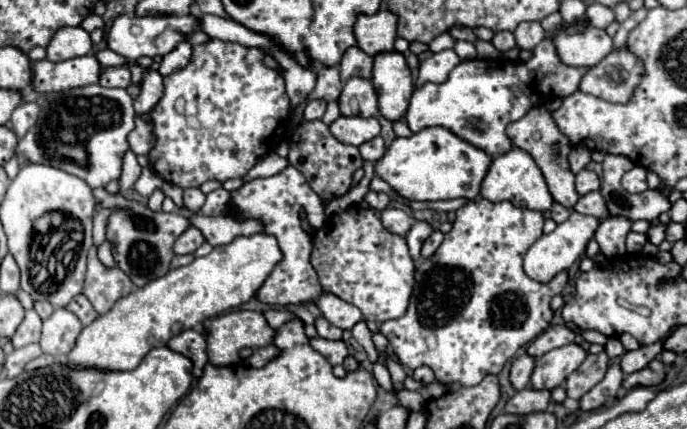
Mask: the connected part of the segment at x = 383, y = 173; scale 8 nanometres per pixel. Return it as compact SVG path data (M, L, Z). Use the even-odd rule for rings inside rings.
M425 127L411 137L395 137L385 155L375 163L375 175L407 201L441 201L479 195L485 169L489 169L491 157L473 149L467 141L461 141L455 133L443 127Z

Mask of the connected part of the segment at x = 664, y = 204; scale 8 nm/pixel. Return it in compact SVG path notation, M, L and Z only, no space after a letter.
M605 155L603 161L603 183L601 183L601 195L607 203L609 215L625 217L629 221L653 221L661 213L671 209L669 197L659 189L648 189L645 193L631 195L623 189L621 177L633 167L633 161L629 161L623 155Z

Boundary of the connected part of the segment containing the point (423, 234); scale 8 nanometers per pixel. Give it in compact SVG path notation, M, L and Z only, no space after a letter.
M415 221L415 225L409 229L407 233L407 245L409 245L409 251L411 251L411 257L417 259L419 257L419 251L421 251L421 245L423 241L433 233L433 225L427 223L427 221Z

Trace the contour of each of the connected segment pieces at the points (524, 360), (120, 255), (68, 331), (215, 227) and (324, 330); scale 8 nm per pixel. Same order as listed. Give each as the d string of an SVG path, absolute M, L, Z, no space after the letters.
M527 353L513 361L513 365L511 365L511 383L513 383L513 387L517 391L521 391L521 389L525 389L529 385L533 367L535 367L535 357L531 357Z
M105 189L93 191L97 205L111 209L109 215L109 227L105 231L107 241L111 243L113 259L117 267L137 285L143 287L149 281L163 277L169 273L169 265L173 259L173 243L175 239L187 229L187 219L181 215L165 213L165 211L151 211L145 203L139 203L135 199L127 199L121 193L109 193Z
M55 309L53 315L43 321L41 335L43 353L57 359L65 359L65 355L69 355L69 351L75 347L81 329L83 325L75 313L67 309Z
M181 207L179 213L183 217L187 217L193 225L197 225L197 229L201 229L201 233L205 233L205 239L215 247L233 241L233 237L237 237L237 235L253 235L253 233L259 233L265 229L261 219L253 219L253 217L245 217L241 221L233 215L207 217L207 215L191 213L185 207Z
M317 317L315 319L315 327L317 327L317 333L319 333L319 337L323 337L323 339L341 339L341 329L339 327L335 327L335 325L331 325L325 317Z

